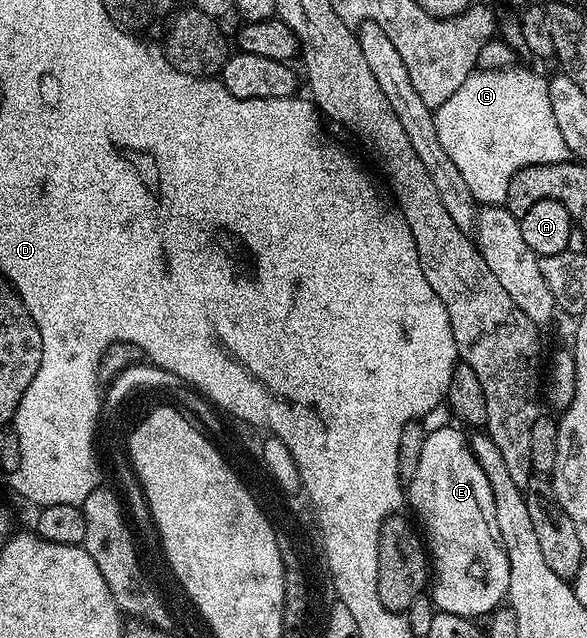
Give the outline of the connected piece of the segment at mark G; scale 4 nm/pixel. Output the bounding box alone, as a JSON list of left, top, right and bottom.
[435,66,570,206]

